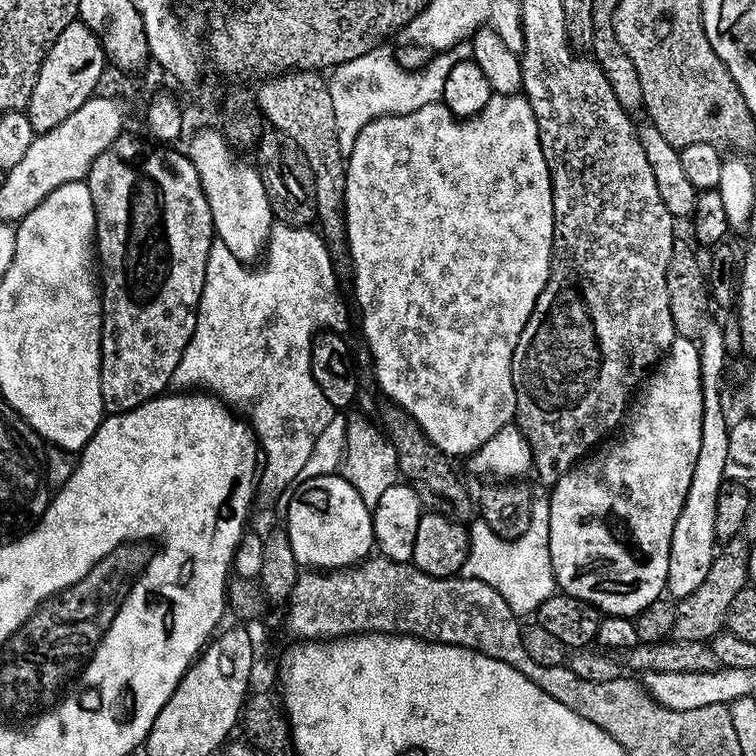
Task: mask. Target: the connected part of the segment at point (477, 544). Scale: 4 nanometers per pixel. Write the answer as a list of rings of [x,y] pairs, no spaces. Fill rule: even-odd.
[[[533,503],[530,528],[526,534],[514,541],[503,540],[485,522],[473,523],[470,528],[468,557],[463,575],[469,580],[486,582],[486,586],[498,590],[498,594],[502,594],[502,598],[506,598],[510,610],[514,610],[516,616],[527,618],[531,612],[532,615],[539,613],[540,607],[558,592],[556,575],[552,569],[552,555],[550,554],[550,503]]]

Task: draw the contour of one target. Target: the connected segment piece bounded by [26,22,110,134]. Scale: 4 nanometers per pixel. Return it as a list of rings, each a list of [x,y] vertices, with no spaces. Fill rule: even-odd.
[[[83,22],[66,26],[66,30],[62,30],[58,42],[54,42],[44,59],[44,65],[38,74],[38,86],[26,109],[26,115],[34,130],[38,134],[58,130],[58,126],[62,126],[62,122],[66,122],[70,114],[81,110],[88,100],[97,95],[100,81],[106,75],[104,67],[109,67],[109,64],[99,36],[91,32]]]

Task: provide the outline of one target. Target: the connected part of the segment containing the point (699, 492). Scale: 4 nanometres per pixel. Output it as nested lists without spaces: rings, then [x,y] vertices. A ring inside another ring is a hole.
[[[711,322],[705,323],[698,337],[700,345],[700,390],[704,393],[704,413],[702,414],[702,454],[698,458],[698,466],[694,470],[694,478],[690,486],[690,494],[686,498],[686,506],[682,506],[682,514],[678,518],[678,526],[674,526],[674,538],[670,550],[670,574],[668,575],[667,595],[673,601],[685,600],[706,578],[710,578],[710,570],[718,559],[718,545],[714,534],[714,517],[718,515],[718,494],[726,483],[726,458],[730,458],[730,419],[724,413],[724,396],[720,387],[724,384],[724,367],[728,364],[729,346],[725,340],[726,332]]]

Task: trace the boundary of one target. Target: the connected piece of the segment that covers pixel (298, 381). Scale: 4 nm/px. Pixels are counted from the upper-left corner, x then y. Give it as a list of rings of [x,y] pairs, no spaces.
[[[283,222],[273,223],[272,235],[266,245],[268,261],[265,262],[264,268],[258,269],[257,272],[251,272],[248,269],[251,267],[245,261],[234,258],[234,254],[230,254],[230,250],[226,250],[224,244],[219,242],[213,243],[210,250],[210,262],[206,266],[206,286],[202,294],[200,311],[196,313],[194,338],[190,342],[190,346],[186,346],[186,354],[182,358],[182,362],[178,362],[178,370],[174,370],[174,378],[172,379],[173,385],[185,384],[188,387],[185,389],[188,390],[203,389],[200,387],[205,384],[208,387],[205,389],[209,393],[215,394],[225,404],[235,406],[237,409],[244,408],[247,404],[252,404],[250,423],[252,431],[256,433],[256,439],[260,441],[262,449],[262,475],[258,480],[258,496],[261,501],[265,500],[268,506],[275,505],[279,496],[306,470],[310,456],[314,453],[314,446],[318,443],[318,438],[325,433],[331,420],[338,415],[337,409],[332,408],[330,402],[326,402],[326,394],[322,394],[322,390],[318,390],[318,382],[314,382],[312,347],[316,337],[321,335],[324,329],[337,334],[347,333],[348,308],[344,305],[343,298],[340,297],[340,284],[336,281],[336,268],[332,265],[332,256],[328,253],[327,246],[324,245],[326,243],[325,237],[319,231],[316,231],[317,233],[311,232],[310,229],[304,227],[308,226],[293,226]]]

